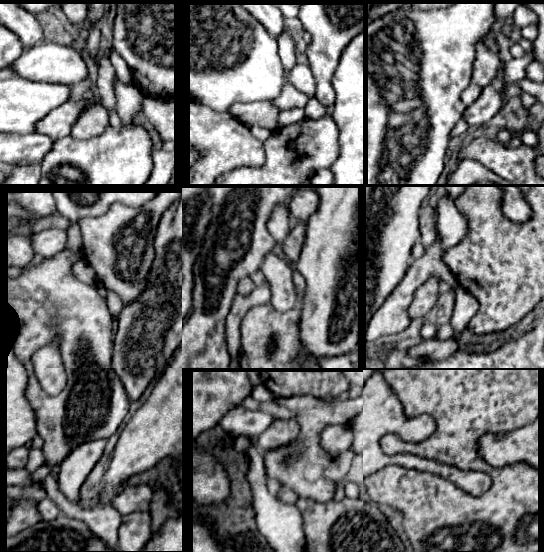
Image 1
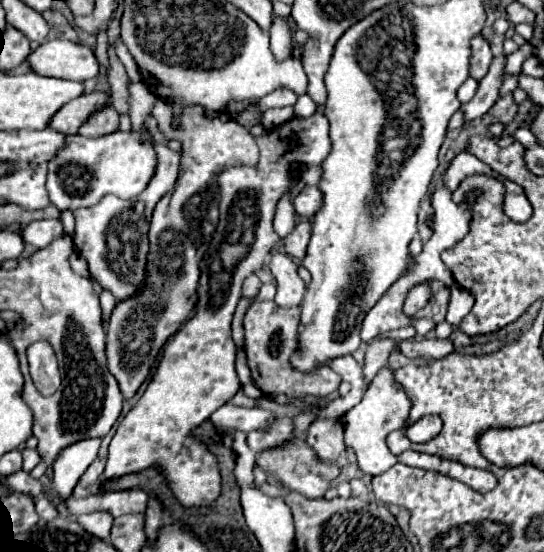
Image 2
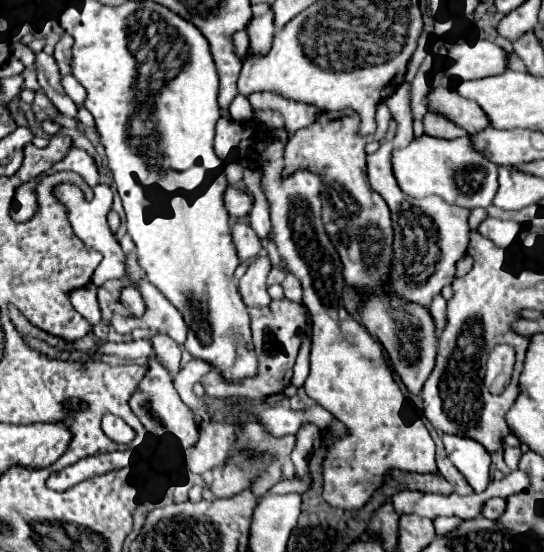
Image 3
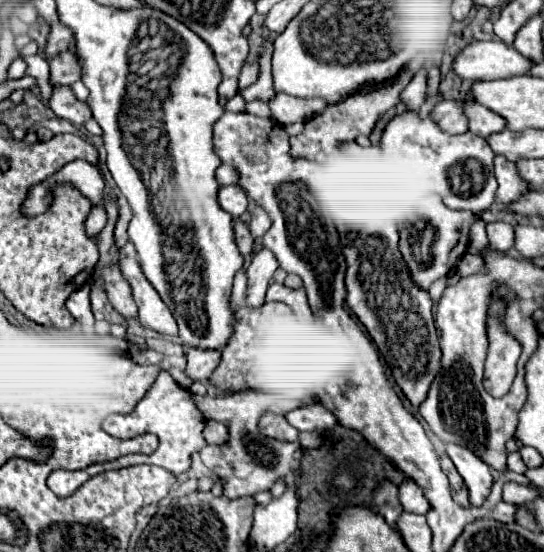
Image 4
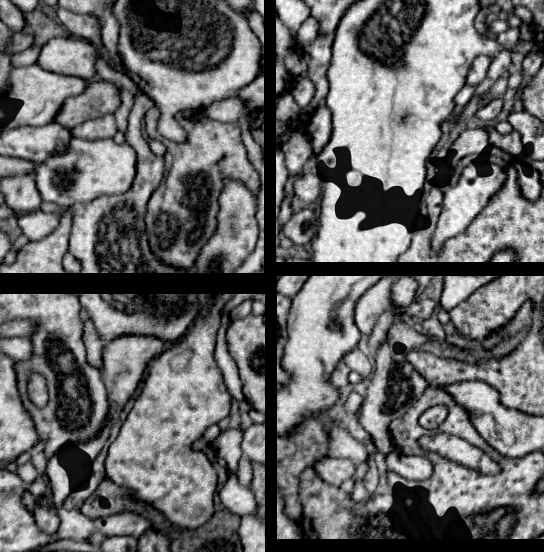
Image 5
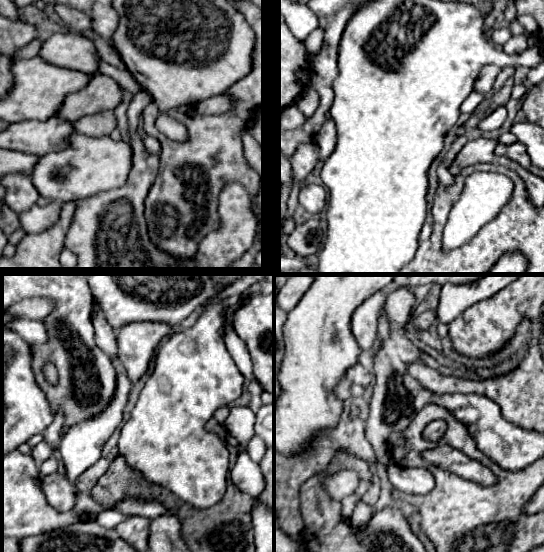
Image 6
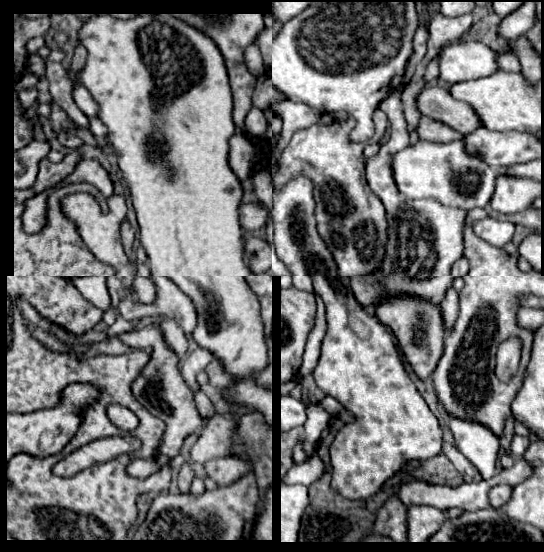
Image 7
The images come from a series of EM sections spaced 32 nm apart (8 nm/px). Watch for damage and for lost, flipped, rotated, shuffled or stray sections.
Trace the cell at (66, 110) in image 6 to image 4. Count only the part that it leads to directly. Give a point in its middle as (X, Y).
(482, 122)

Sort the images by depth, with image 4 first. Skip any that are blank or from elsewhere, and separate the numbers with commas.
4, 1, 2, 3, 7, 5, 6

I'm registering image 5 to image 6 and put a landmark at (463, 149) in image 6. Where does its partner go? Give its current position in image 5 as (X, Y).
(457, 138)

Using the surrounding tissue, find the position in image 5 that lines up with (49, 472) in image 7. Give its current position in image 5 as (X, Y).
(504, 471)

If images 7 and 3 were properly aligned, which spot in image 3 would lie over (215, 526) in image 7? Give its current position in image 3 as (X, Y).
(209, 538)

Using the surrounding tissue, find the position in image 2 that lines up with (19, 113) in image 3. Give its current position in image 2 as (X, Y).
(524, 113)

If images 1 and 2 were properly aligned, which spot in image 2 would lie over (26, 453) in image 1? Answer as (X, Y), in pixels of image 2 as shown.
(20, 455)

